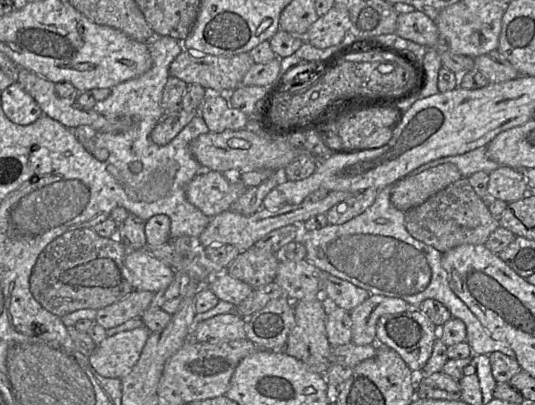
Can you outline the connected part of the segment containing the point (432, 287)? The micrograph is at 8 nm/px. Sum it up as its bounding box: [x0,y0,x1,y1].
[294,184,516,359]

